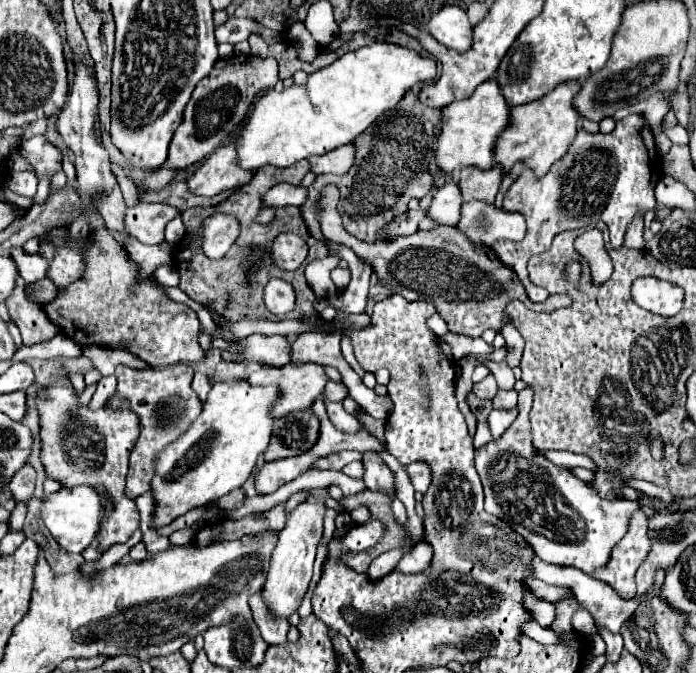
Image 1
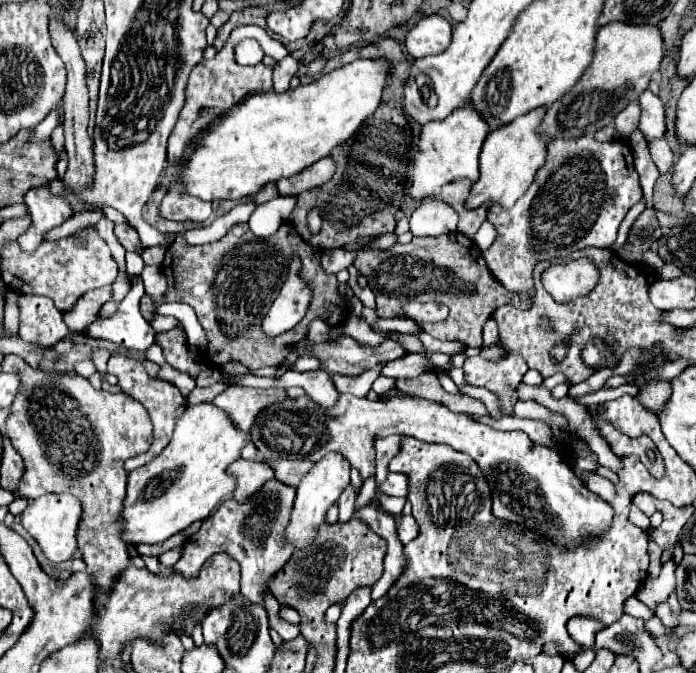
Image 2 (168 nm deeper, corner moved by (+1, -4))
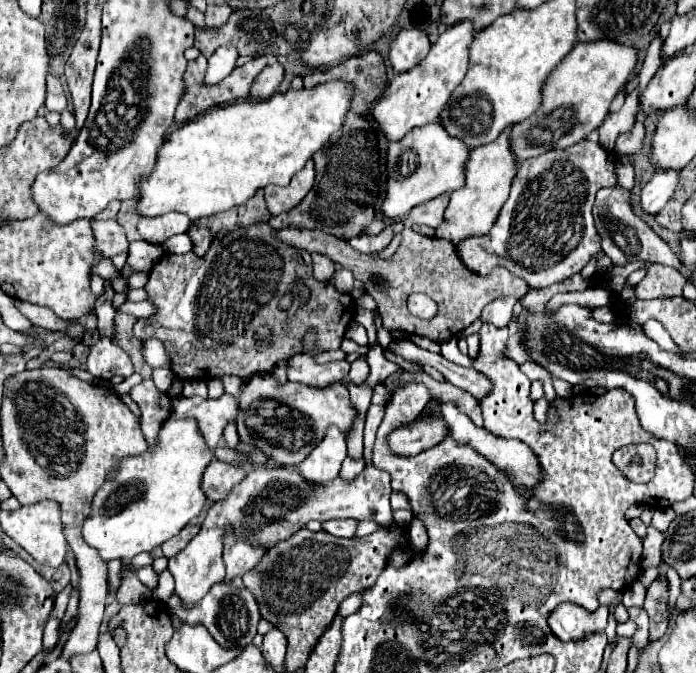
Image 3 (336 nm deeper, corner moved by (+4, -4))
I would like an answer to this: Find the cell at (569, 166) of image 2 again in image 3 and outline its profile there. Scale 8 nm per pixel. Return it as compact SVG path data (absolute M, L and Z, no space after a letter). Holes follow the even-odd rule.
M581 140L565 150L547 150L535 158L525 160L519 166L519 174L515 176L511 196L505 202L495 226L485 236L465 238L457 244L459 256L463 258L469 270L487 276L493 268L503 266L511 274L523 278L531 288L551 286L575 272L579 272L593 254L601 250L601 236L595 228L593 220L593 202L595 194L603 186L617 186L617 156L605 150L595 140Z

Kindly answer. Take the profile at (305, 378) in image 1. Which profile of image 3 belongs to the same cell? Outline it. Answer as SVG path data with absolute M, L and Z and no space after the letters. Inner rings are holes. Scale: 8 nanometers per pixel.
M223 394L221 398L181 398L173 400L173 416L175 418L187 418L193 416L199 422L199 430L203 432L203 438L207 446L215 448L219 440L223 438L223 430L229 422L235 422L239 404L235 396Z

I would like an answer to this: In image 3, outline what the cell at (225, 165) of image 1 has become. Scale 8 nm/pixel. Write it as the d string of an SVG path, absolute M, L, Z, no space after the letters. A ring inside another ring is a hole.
M171 212L171 214L163 214L155 218L145 216L137 224L141 236L151 244L163 244L173 234L187 232L189 226L191 226L191 218L181 212Z

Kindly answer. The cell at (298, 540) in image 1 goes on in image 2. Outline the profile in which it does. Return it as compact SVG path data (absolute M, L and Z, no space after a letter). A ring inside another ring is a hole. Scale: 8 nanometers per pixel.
M326 454L326 458L318 460L310 468L310 472L298 484L292 518L290 518L290 524L286 528L286 538L296 548L306 548L308 544L312 544L312 540L314 540L314 536L318 532L318 526L324 524L326 510L332 504L336 504L336 500L340 498L340 494L344 492L344 488L348 484L350 484L350 462L346 462L346 458L342 454Z

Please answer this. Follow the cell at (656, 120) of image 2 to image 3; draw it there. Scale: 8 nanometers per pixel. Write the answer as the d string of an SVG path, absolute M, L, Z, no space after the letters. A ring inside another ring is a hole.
M657 36L657 38L651 42L651 46L649 46L649 50L647 50L647 56L645 56L645 62L643 62L641 70L639 70L639 84L637 84L639 92L643 92L643 90L647 88L649 80L653 78L653 74L655 74L655 72L659 70L659 66L661 66L659 50L661 50L661 40L659 40L659 36Z

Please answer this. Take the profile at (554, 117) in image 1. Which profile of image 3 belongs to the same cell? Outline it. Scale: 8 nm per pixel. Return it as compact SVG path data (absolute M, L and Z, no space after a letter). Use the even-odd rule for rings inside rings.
M511 128L503 130L495 142L487 146L473 148L467 160L467 182L463 188L451 192L451 200L445 214L445 224L435 230L435 236L445 238L453 244L459 244L463 238L471 234L487 234L495 224L503 204L509 198L511 182L519 170L519 162L511 152Z

